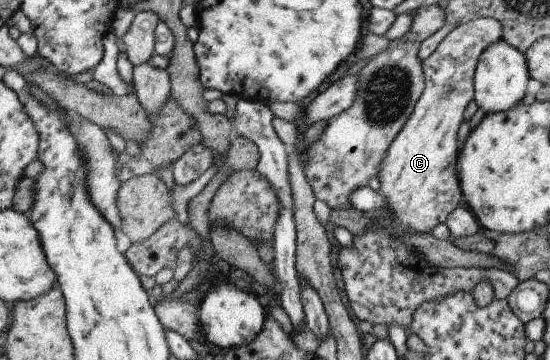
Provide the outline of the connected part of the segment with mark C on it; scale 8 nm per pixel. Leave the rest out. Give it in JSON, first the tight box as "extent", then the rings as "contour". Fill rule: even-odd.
{"extent":[337,18,518,333],"contour":[[[476,18],[455,27],[442,38],[438,47],[421,61],[423,71],[423,90],[414,104],[412,113],[407,117],[400,131],[385,149],[378,166],[377,192],[385,198],[388,217],[376,218],[359,236],[352,236],[350,247],[340,247],[337,251],[338,268],[342,276],[346,299],[352,315],[359,321],[372,325],[396,323],[405,333],[409,333],[411,317],[423,302],[436,302],[447,294],[456,292],[471,293],[474,286],[486,280],[493,291],[494,300],[510,300],[510,293],[518,289],[517,279],[506,270],[493,267],[438,267],[430,265],[426,257],[406,242],[397,242],[397,234],[409,230],[414,234],[430,234],[438,225],[445,223],[448,214],[462,205],[461,191],[455,176],[455,157],[457,152],[456,133],[462,121],[462,113],[468,102],[473,99],[473,73],[478,56],[483,49],[502,35],[501,25],[492,18]]]}

